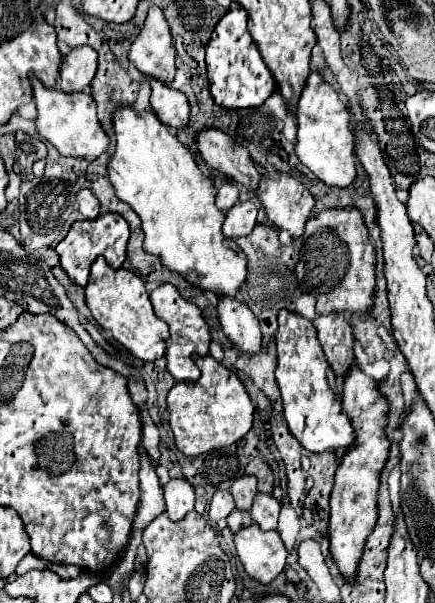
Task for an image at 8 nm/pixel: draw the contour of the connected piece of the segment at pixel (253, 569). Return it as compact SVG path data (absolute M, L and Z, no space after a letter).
M255 523L235 533L235 549L249 577L269 585L283 569L289 551L277 531L261 531Z

